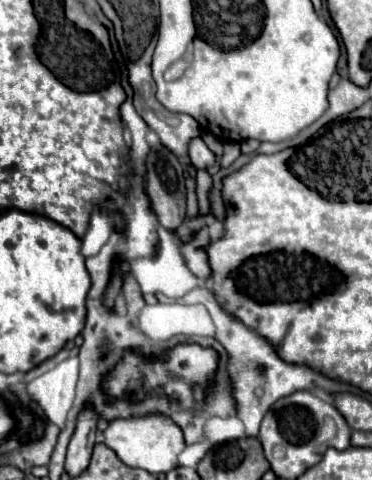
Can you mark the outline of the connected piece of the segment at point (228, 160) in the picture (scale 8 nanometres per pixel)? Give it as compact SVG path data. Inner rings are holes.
M225 142L224 152L221 157L221 168L229 167L241 155L238 142Z

